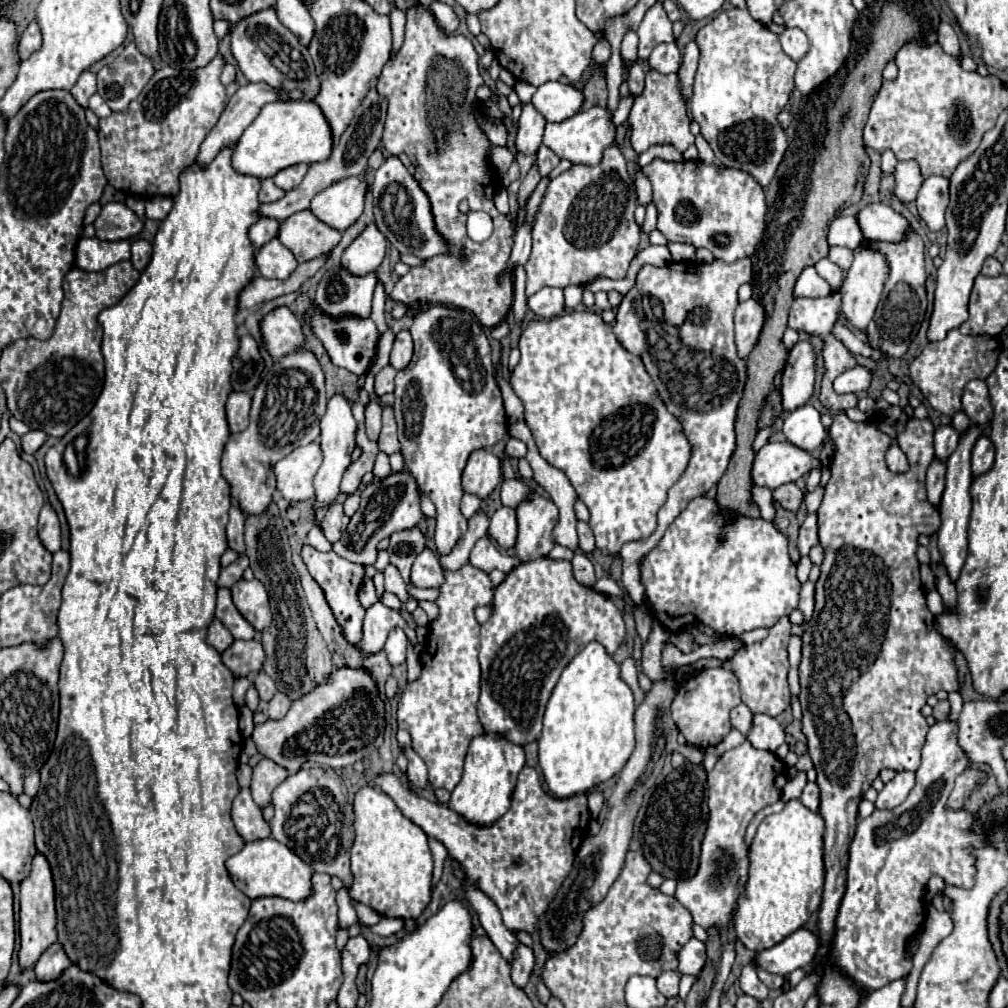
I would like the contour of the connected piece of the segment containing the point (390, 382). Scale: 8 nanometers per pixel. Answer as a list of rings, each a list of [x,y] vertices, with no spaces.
[[[392,365],[382,367],[376,377],[374,377],[374,391],[378,397],[392,393],[394,391],[394,377],[396,377],[396,369]]]

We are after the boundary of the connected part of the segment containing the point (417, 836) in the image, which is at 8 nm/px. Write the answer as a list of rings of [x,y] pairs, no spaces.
[[[362,787],[354,797],[354,831],[356,841],[352,845],[352,873],[354,885],[350,897],[370,905],[382,917],[418,919],[432,899],[432,855],[428,849],[426,833],[406,819],[396,803],[376,787]]]

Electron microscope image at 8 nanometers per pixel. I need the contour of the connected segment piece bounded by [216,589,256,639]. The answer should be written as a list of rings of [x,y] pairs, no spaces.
[[[218,589],[218,603],[216,603],[216,619],[224,623],[224,627],[232,633],[234,639],[252,639],[254,627],[238,613],[232,603],[230,589]]]

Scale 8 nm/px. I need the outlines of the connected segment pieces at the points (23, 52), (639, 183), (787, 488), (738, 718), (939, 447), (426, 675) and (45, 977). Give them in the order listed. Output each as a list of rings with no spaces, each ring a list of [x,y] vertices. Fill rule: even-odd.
[[[30,23],[24,33],[20,35],[20,41],[18,41],[18,59],[26,59],[30,57],[34,51],[38,51],[42,45],[42,35],[38,33],[38,25],[36,23]]]
[[[642,171],[636,175],[634,179],[636,183],[636,197],[638,197],[638,203],[648,207],[652,203],[652,189],[650,189],[650,181],[646,181],[646,177],[642,177]]]
[[[786,483],[786,485],[778,487],[778,489],[774,489],[774,491],[772,491],[772,497],[774,497],[774,501],[778,501],[784,509],[796,513],[798,507],[802,505],[804,491],[802,491],[796,483]]]
[[[740,703],[738,707],[734,707],[732,713],[730,713],[730,723],[732,723],[734,729],[738,729],[742,735],[746,735],[750,731],[750,725],[752,725],[752,713],[750,713],[750,709],[744,703]]]
[[[940,427],[936,429],[934,435],[934,457],[942,463],[946,463],[946,459],[950,457],[950,453],[954,453],[954,449],[958,447],[958,433],[954,431],[954,427]]]
[[[462,565],[456,571],[444,569],[444,583],[438,589],[438,617],[428,625],[428,637],[420,653],[422,673],[416,681],[410,681],[398,699],[396,721],[412,737],[412,749],[424,759],[428,767],[428,781],[434,789],[452,791],[464,767],[468,745],[474,737],[484,735],[482,723],[476,715],[476,703],[480,695],[480,623],[474,617],[474,609],[490,605],[494,599],[494,587],[488,573]]]
[[[54,943],[40,957],[40,961],[36,963],[34,971],[36,971],[36,979],[42,981],[42,983],[46,983],[46,981],[58,979],[68,967],[70,967],[70,959],[66,957],[66,953],[62,953],[62,945]]]

